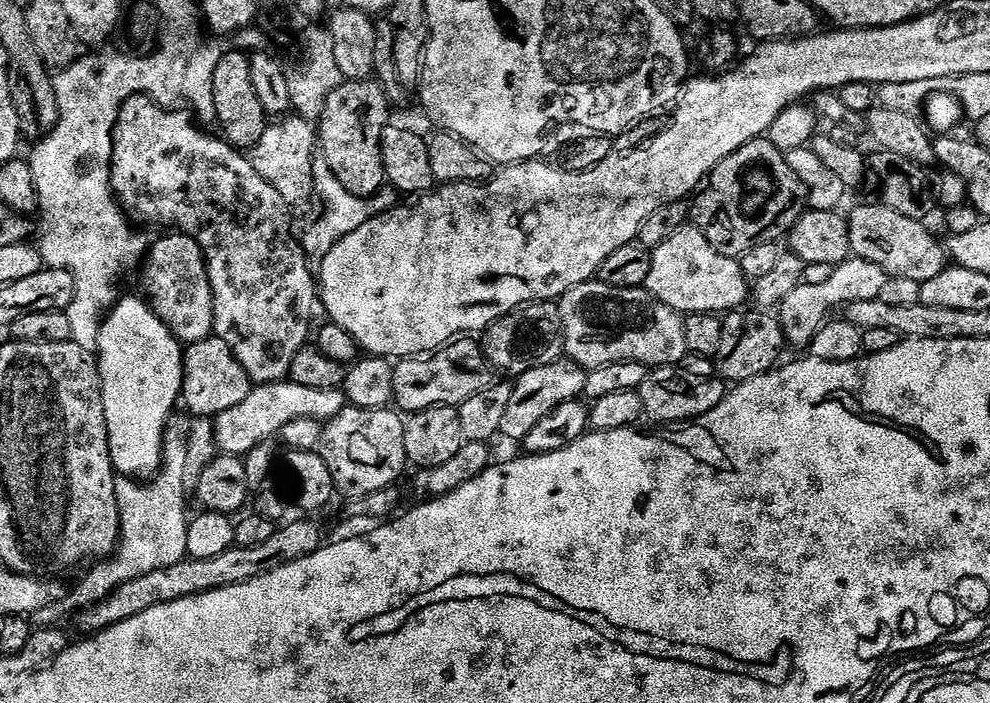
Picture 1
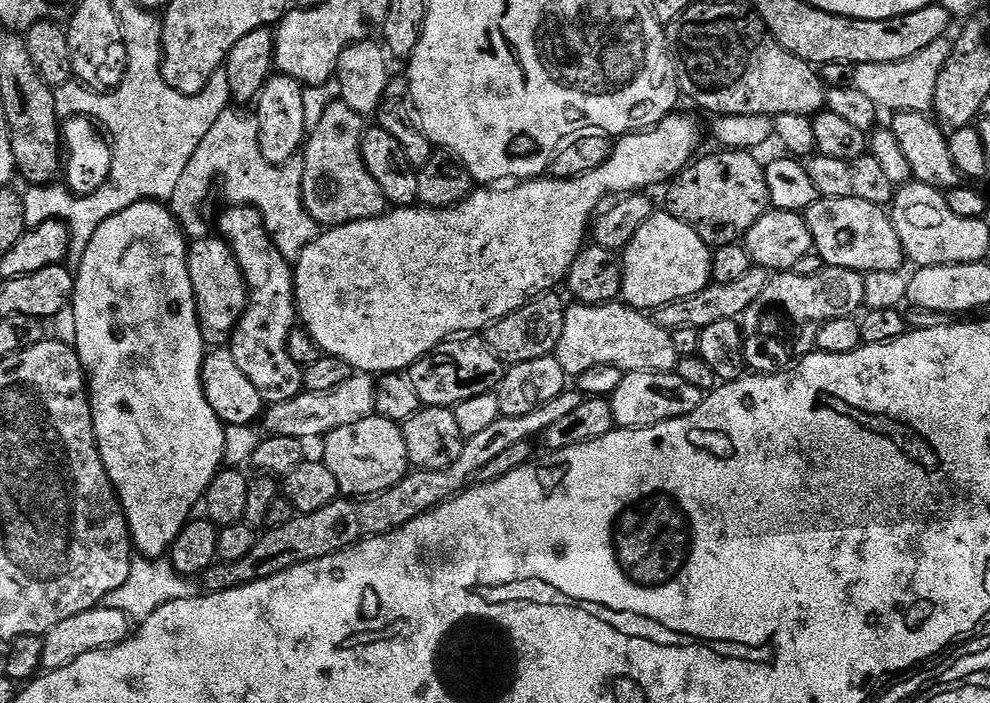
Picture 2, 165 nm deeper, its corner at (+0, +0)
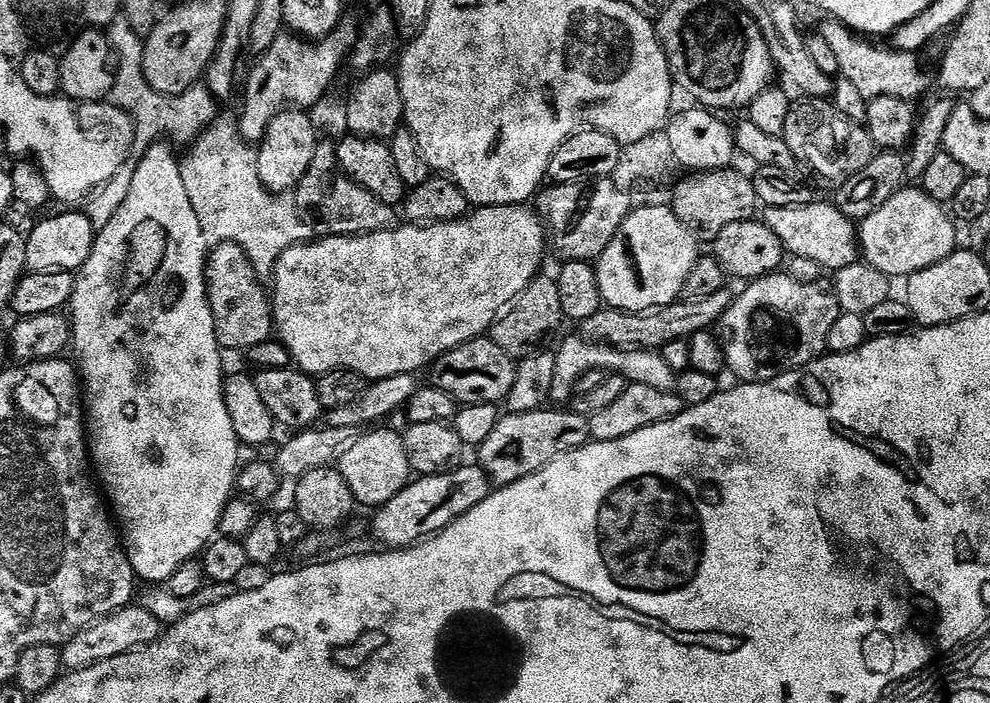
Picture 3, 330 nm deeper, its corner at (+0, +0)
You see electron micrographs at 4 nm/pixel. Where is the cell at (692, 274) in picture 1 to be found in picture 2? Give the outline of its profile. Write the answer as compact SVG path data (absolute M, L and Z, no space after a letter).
M666 210L656 211L650 218L650 222L646 222L646 226L642 226L638 234L634 234L634 238L622 250L622 263L624 265L623 303L641 310L655 310L670 302L690 298L708 287L712 279L712 252L709 244L702 242L702 238L698 238L698 234L694 234L694 230L686 226L686 222L674 218Z

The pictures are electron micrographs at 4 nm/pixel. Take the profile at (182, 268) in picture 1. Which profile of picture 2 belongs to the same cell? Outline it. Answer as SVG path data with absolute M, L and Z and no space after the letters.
M210 234L204 240L193 240L189 243L188 269L190 270L190 286L194 286L196 313L200 319L200 329L204 335L205 345L209 349L223 348L231 341L232 332L238 326L248 305L248 287L236 261L236 255L233 254L230 245L219 235Z

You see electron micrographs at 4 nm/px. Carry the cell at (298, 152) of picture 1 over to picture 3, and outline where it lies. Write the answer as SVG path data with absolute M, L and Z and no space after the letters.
M223 116L213 120L185 151L189 152L180 160L182 183L186 186L186 195L190 197L190 206L194 206L194 214L198 214L198 226L202 226L205 245L234 242L242 246L242 250L246 250L246 258L250 258L254 266L256 276L260 281L268 282L273 279L276 271L276 259L294 245L307 241L310 233L300 220L295 195L268 192L266 186L262 186L262 178L258 178L256 148L240 137L239 123L233 117L231 120Z

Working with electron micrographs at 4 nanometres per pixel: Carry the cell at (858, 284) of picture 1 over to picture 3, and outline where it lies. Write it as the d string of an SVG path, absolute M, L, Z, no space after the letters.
M773 274L764 276L761 280L751 281L747 285L748 288L741 296L737 295L732 301L732 305L726 310L726 314L721 318L718 325L718 335L720 344L724 348L724 362L729 373L733 372L737 377L737 381L746 384L758 384L761 380L772 380L776 376L781 376L783 372L792 372L796 368L806 366L812 360L819 360L821 356L828 352L828 339L830 338L830 329L834 326L834 322L840 316L840 307L838 306L838 298L835 291L824 289L823 283L807 284L806 282L794 282L794 278L790 278L786 274Z

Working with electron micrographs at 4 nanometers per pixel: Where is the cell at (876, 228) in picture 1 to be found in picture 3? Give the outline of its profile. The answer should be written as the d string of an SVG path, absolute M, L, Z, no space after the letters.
M835 203L795 204L794 206L778 206L764 208L762 219L782 242L785 253L789 257L811 258L818 262L829 273L835 274L846 266L857 263L858 260L858 228L842 210L836 208Z

